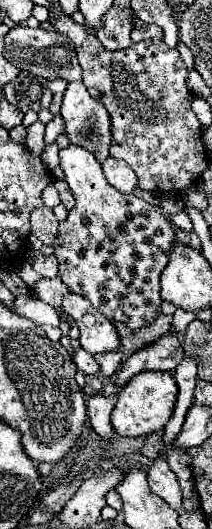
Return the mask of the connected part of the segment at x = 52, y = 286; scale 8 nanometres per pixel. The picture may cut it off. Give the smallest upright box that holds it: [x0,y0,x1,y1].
[31,277,69,313]

